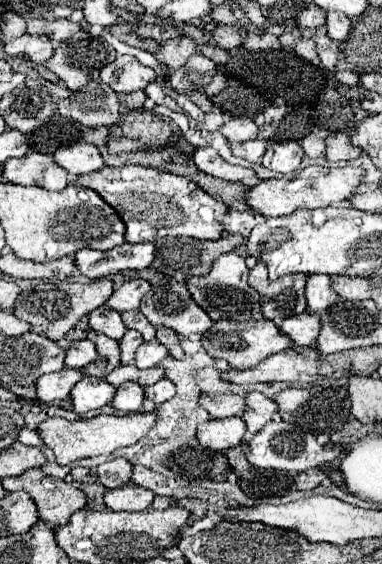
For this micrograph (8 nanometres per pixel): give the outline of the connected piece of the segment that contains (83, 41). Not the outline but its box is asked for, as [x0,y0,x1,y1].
[46,30,114,90]

